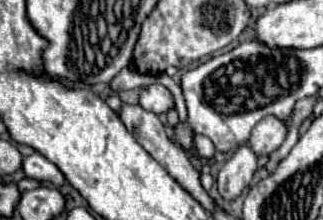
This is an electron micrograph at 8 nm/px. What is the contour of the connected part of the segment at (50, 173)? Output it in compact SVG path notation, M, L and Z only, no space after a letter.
M33 153L23 159L23 173L25 173L25 177L41 179L41 181L53 183L57 187L65 183L63 173L51 161L47 161L41 153Z

